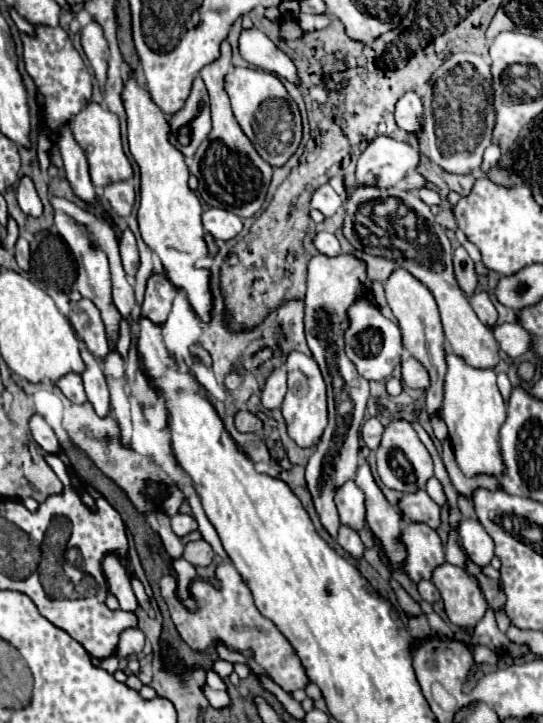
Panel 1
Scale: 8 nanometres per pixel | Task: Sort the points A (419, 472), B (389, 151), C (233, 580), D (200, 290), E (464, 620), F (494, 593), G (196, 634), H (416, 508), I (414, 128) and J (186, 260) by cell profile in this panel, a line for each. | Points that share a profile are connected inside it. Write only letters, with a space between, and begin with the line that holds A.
A
B
C G
D J
E
F
H
I

